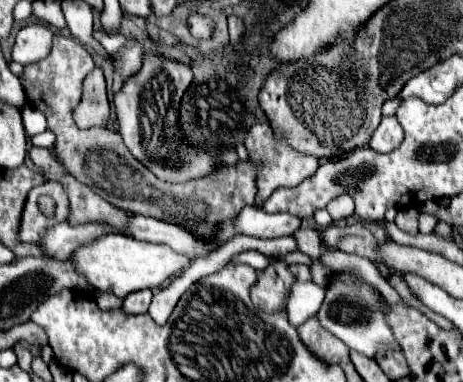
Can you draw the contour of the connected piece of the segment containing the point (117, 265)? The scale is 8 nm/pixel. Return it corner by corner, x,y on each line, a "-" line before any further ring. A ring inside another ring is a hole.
104,235
104,239
94,241
86,247
80,247
72,255
72,259
74,259
78,271
82,271
82,275
90,281
90,285
96,291
110,291
118,297
126,297
128,293
134,293
140,289
162,287
164,281
180,275
190,265
188,255
170,251
168,245
136,241
136,239
130,239
124,235

